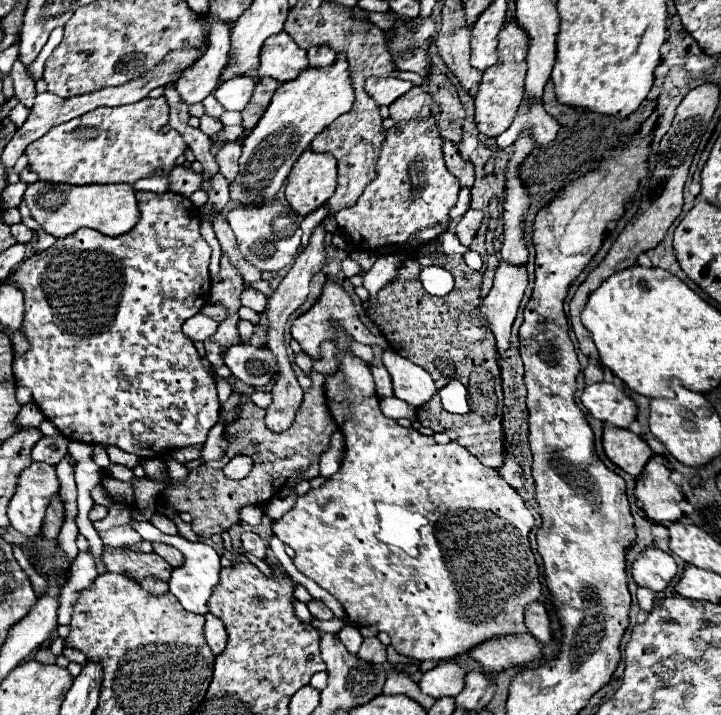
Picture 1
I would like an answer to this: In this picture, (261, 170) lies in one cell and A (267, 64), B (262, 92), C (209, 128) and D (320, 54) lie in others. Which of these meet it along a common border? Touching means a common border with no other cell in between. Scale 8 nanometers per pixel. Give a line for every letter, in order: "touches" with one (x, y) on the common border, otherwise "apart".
A: touches (295, 77)
B: touches (262, 114)
C: apart
D: touches (324, 67)

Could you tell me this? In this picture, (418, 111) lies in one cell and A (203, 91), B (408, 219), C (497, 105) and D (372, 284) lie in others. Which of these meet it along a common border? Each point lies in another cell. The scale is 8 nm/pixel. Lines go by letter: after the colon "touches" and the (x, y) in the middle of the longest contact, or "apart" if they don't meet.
A: apart
B: touches (413, 118)
C: apart
D: apart

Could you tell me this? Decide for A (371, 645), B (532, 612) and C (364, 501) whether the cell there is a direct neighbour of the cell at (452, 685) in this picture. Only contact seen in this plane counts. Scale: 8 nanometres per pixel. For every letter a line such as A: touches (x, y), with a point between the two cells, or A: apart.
A: apart
B: apart
C: touches (448, 659)

